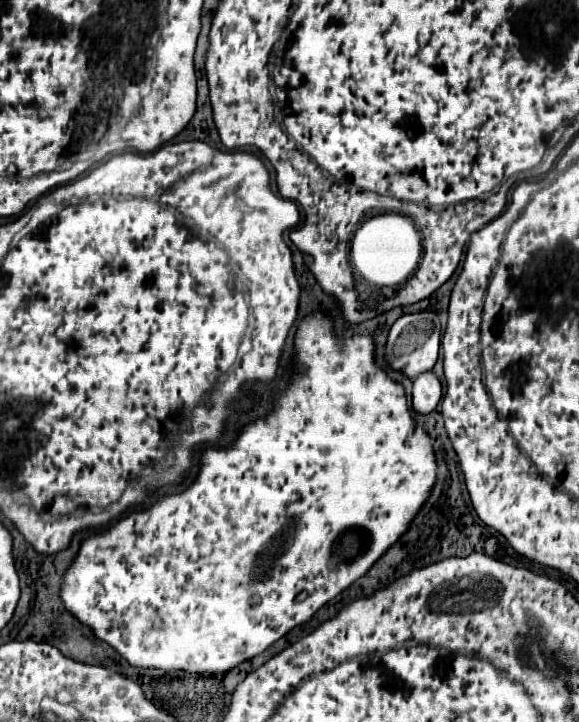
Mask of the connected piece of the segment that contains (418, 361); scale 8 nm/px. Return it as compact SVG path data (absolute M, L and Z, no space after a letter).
M417 312L417 314L405 314L401 316L387 336L385 344L385 362L403 372L407 378L415 380L419 374L429 372L437 362L439 352L439 318L435 312Z

